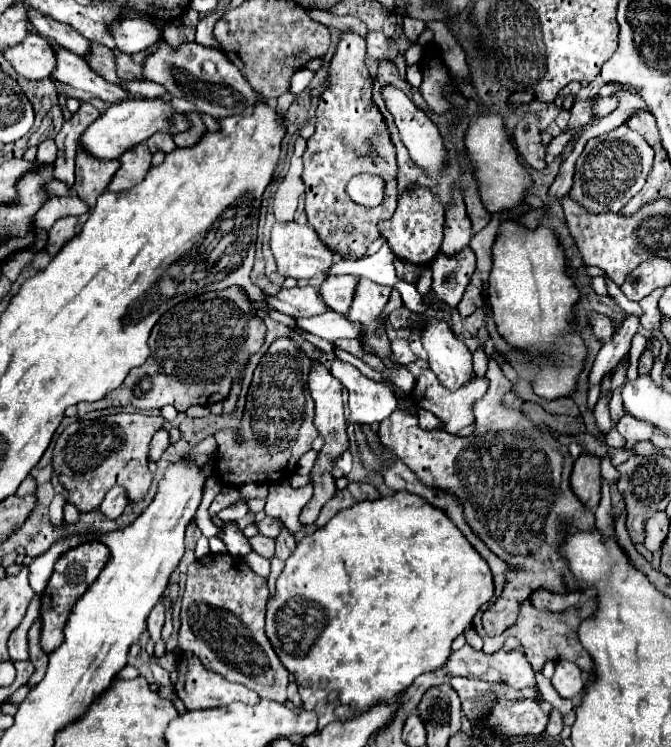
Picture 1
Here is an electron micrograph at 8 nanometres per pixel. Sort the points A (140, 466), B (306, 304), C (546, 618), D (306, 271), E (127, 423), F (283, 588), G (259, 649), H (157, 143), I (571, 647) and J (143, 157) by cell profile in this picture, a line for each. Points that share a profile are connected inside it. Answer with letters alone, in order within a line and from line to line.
A E
B
C I
D
F
G
H
J

